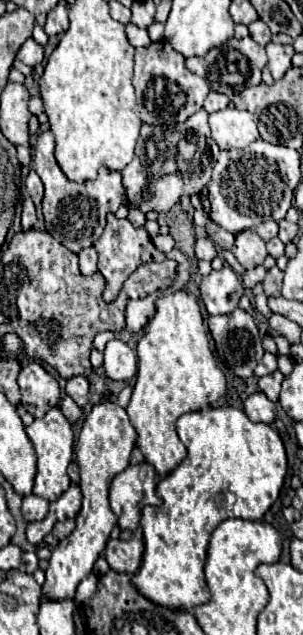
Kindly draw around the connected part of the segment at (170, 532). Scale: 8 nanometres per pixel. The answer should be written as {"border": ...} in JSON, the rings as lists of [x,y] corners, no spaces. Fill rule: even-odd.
{"border":[[[218,407],[208,411],[186,413],[178,419],[178,437],[186,445],[188,455],[156,485],[156,495],[162,499],[158,507],[144,507],[140,515],[140,527],[144,533],[144,557],[140,569],[132,577],[132,585],[148,601],[174,611],[190,611],[196,605],[210,601],[210,591],[204,581],[206,547],[212,531],[230,517],[242,517],[250,521],[262,519],[262,515],[278,499],[286,477],[286,451],[278,433],[266,423],[252,423],[242,409]],[[226,495],[234,495],[234,503],[226,501]]]}

